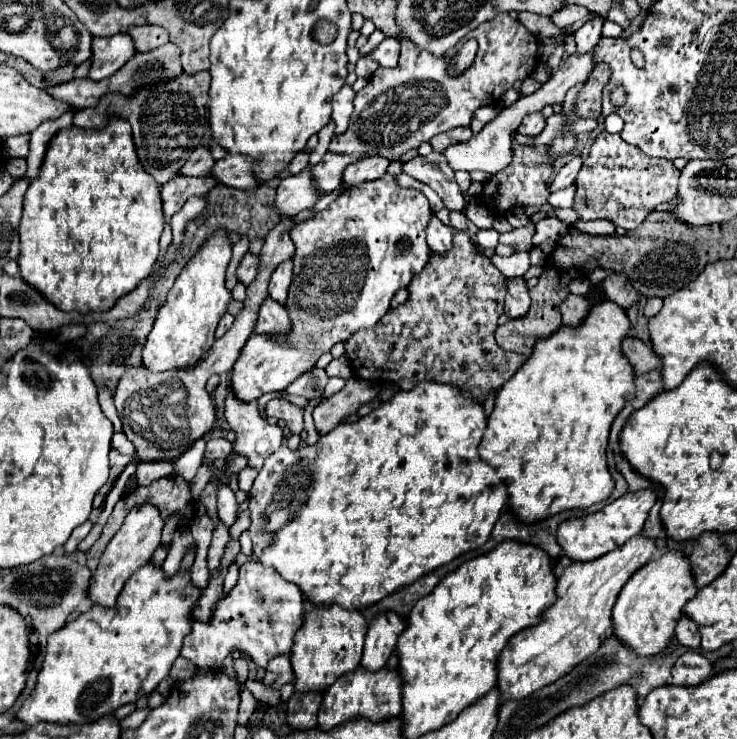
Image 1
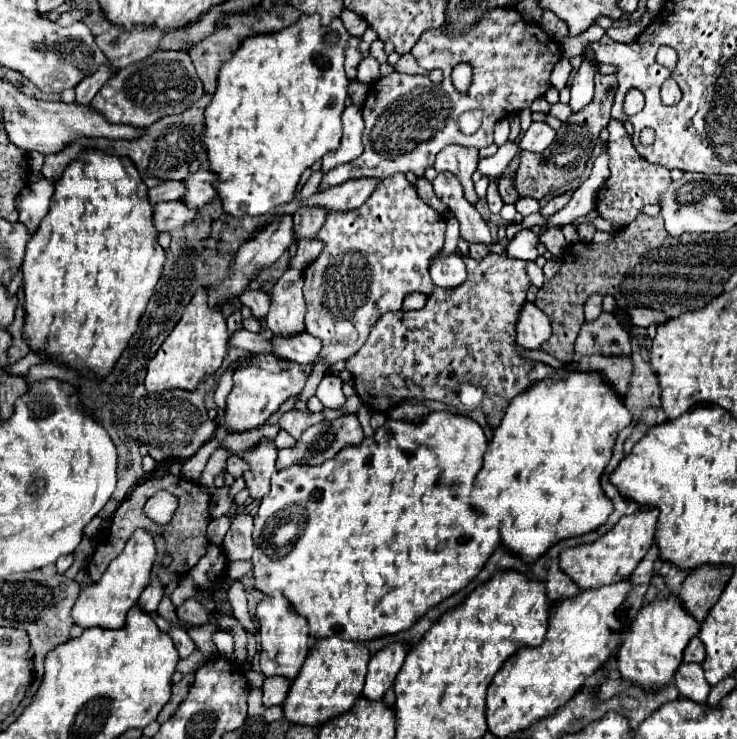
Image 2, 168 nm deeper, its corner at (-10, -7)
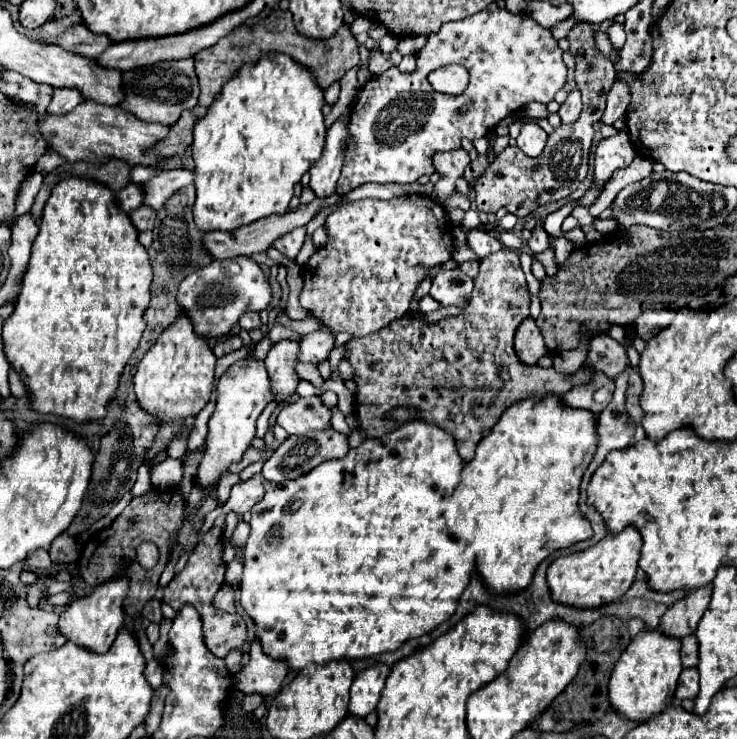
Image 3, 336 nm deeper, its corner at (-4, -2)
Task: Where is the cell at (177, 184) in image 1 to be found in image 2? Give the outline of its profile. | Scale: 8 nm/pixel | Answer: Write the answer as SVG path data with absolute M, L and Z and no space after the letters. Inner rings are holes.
M174 200L174 202L158 202L154 206L154 224L158 226L160 232L170 232L176 228L188 226L194 218L198 216L196 208L188 208L184 200Z

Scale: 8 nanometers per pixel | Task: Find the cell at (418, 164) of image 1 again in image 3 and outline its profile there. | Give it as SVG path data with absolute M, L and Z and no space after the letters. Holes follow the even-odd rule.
M474 229L474 231L468 233L468 245L474 249L474 253L480 259L484 259L484 257L488 257L488 255L502 249L502 245L500 245L500 241L496 237L492 237L492 235L488 235L488 233L480 231L480 229Z

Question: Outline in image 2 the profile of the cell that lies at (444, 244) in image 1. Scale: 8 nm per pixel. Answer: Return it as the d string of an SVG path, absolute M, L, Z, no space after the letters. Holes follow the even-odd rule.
M452 252L448 256L434 258L430 266L430 276L440 288L454 288L466 280L466 266L462 258L456 252Z

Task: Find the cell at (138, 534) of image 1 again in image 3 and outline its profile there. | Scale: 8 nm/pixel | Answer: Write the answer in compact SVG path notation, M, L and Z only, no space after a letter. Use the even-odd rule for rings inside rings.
M116 577L112 581L106 581L102 583L100 587L94 589L92 595L84 597L84 599L76 599L72 601L66 611L60 615L60 623L58 623L58 633L62 633L68 641L88 649L88 651L94 651L94 653L106 653L118 631L122 629L124 625L124 609L122 609L122 601L124 601L124 595L128 591L128 577Z

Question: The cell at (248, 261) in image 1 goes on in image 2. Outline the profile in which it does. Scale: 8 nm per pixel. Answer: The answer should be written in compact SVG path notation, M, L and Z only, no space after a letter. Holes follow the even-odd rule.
M246 288L242 294L240 294L240 302L244 306L248 306L254 314L254 318L264 318L266 316L266 310L270 306L270 298L266 292L262 290L252 290L252 288Z

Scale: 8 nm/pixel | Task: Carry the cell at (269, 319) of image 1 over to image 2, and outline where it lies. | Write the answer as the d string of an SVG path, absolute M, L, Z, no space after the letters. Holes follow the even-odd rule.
M308 332L290 334L290 336L272 334L270 342L274 348L274 354L288 358L292 362L298 362L298 364L308 364L308 362L316 360L316 356L320 354L320 348L322 348L318 338L310 336Z

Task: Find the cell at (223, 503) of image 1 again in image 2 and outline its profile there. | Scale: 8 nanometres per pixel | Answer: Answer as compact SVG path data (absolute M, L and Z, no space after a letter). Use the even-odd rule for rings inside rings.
M242 510L240 514L236 514L232 518L230 528L224 536L222 548L224 548L224 554L230 562L252 558L252 550L254 550L254 544L252 544L252 516L246 510Z

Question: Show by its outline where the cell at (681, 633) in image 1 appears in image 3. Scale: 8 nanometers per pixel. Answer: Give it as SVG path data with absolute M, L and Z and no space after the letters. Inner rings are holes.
M684 637L682 641L682 665L684 667L696 667L698 665L698 641L696 637Z

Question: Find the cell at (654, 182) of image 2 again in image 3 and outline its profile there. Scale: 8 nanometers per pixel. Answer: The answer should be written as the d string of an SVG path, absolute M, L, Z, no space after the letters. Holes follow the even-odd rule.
M616 77L616 81L614 81L610 93L608 93L608 103L606 103L602 123L612 125L618 117L622 117L626 113L628 103L630 103L630 87L628 87L628 83L624 79Z

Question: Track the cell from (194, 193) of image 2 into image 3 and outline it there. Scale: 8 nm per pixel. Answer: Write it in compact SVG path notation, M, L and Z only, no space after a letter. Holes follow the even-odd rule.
M172 169L172 171L162 171L142 183L144 191L144 205L152 209L160 209L164 205L164 199L168 199L176 189L182 189L184 185L192 183L192 171L186 169Z

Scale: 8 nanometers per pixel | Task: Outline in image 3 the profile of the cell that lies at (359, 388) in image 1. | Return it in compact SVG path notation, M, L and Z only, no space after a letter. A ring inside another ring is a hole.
M328 429L328 433L324 431L312 431L304 437L288 437L276 451L274 455L264 463L262 467L262 475L272 481L272 483L284 483L290 479L298 479L302 475L306 475L308 471L312 471L314 467L318 467L324 461L330 459L342 459L348 453L348 437L344 437L342 433L336 433L334 429Z

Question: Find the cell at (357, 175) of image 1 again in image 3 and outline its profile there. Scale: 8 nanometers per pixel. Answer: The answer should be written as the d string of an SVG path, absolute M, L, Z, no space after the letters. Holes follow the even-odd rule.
M312 201L308 205L300 205L296 211L288 211L284 213L284 217L266 217L264 221L254 221L252 225L246 225L244 229L236 229L236 233L208 233L202 237L202 247L208 255L212 255L214 259L234 259L240 255L254 255L254 253L262 253L266 251L278 237L290 233L296 227L308 225L308 221L314 217L314 211L326 205L326 201Z

